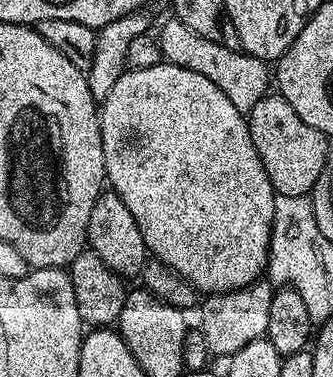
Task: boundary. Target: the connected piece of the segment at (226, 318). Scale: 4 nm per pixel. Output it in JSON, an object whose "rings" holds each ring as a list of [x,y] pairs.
{"rings":[[[258,279],[252,285],[230,293],[206,296],[199,305],[199,314],[201,313],[199,328],[207,339],[210,354],[217,356],[218,353],[222,359],[228,359],[235,351],[239,351],[239,347],[247,347],[251,339],[264,337],[274,292],[274,286],[270,285],[268,280]]]}

